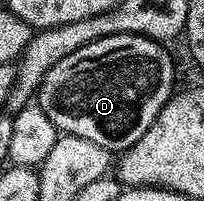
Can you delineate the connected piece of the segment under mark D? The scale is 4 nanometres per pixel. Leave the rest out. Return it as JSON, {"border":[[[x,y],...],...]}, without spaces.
{"border":[[[115,33],[109,37],[98,39],[94,43],[86,43],[86,47],[78,47],[66,59],[58,59],[50,71],[42,79],[38,90],[38,104],[46,115],[50,115],[50,123],[54,123],[61,134],[78,135],[78,139],[90,139],[90,143],[98,143],[98,147],[109,151],[128,149],[158,119],[162,107],[174,92],[172,80],[176,77],[176,69],[172,66],[172,57],[165,46],[149,37],[140,37],[137,33]]]}

